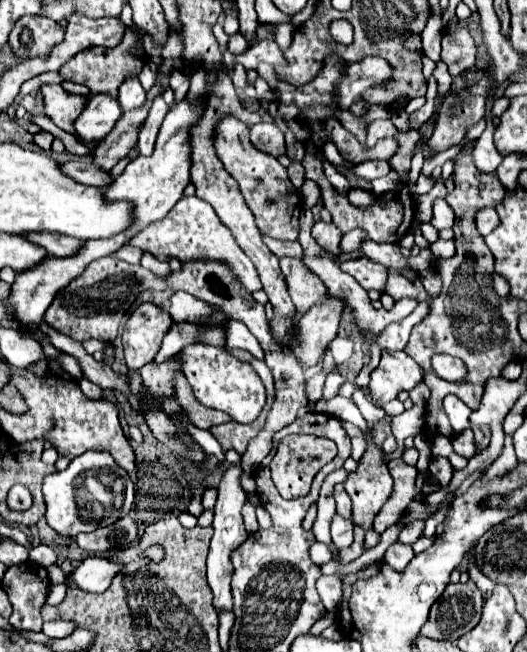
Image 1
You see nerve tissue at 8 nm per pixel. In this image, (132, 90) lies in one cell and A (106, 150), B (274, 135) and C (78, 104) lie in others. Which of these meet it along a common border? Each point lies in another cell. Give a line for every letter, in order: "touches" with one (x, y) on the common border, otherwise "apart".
A: touches (141, 104)
B: apart
C: apart

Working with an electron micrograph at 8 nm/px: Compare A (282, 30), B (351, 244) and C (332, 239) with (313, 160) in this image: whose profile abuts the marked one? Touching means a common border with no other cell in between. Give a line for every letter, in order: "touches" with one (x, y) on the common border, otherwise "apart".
A: apart
B: touches (361, 229)
C: touches (337, 226)

